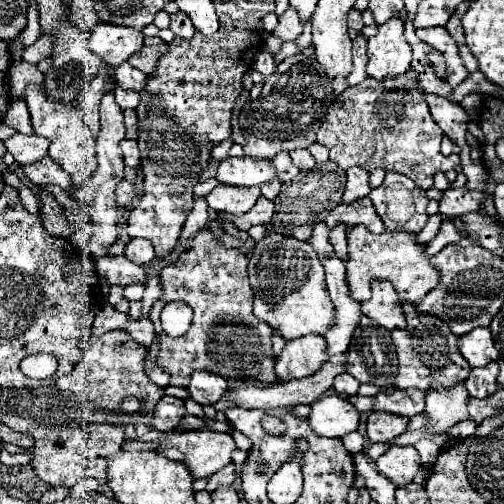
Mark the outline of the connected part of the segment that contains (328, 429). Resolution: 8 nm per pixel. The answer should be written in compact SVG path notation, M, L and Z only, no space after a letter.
M328 395L310 405L308 425L316 435L322 437L344 437L350 431L356 431L360 413L354 405L338 395Z

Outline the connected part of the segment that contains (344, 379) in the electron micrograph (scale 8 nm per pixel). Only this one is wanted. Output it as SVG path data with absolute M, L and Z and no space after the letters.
M340 373L334 379L334 389L342 395L354 395L354 393L358 393L358 387L360 387L360 383L350 373Z

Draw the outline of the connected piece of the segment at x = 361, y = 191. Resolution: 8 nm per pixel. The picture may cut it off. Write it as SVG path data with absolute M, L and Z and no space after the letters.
M352 167L346 171L348 181L346 181L346 189L344 189L344 197L342 203L352 203L356 199L362 199L370 193L370 173L366 169L360 167Z

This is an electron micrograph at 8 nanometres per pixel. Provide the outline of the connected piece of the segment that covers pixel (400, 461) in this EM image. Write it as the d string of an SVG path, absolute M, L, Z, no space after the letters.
M394 445L376 461L378 471L388 477L396 487L410 485L420 471L420 455L414 445Z

